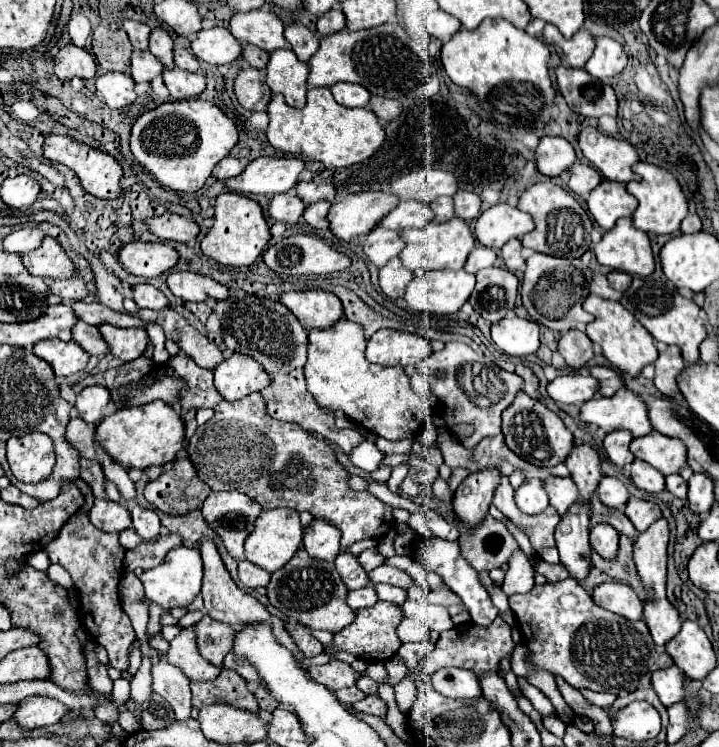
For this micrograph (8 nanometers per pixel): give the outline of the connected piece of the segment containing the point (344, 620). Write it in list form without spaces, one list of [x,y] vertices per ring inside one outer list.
[[[299,548],[299,552],[295,552],[295,556],[283,568],[279,568],[279,572],[273,572],[271,582],[267,584],[269,602],[277,610],[313,630],[327,630],[333,634],[355,620],[355,612],[347,604],[347,592],[349,590],[343,584],[335,564],[315,560],[303,548]]]

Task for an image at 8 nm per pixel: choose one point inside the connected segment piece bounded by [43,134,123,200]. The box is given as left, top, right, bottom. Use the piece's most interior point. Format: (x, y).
(100, 174)

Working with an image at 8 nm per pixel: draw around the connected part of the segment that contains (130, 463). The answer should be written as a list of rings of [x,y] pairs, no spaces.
[[[153,400],[151,404],[141,404],[139,408],[121,408],[97,426],[97,442],[117,460],[123,468],[149,468],[153,464],[163,466],[177,458],[185,444],[185,424],[175,408],[163,404],[163,400]]]

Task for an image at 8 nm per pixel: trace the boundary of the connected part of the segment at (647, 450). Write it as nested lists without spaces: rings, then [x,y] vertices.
[[[651,432],[643,438],[633,438],[631,452],[635,458],[649,462],[661,474],[681,474],[687,468],[687,448],[681,440],[663,436],[661,432]]]

